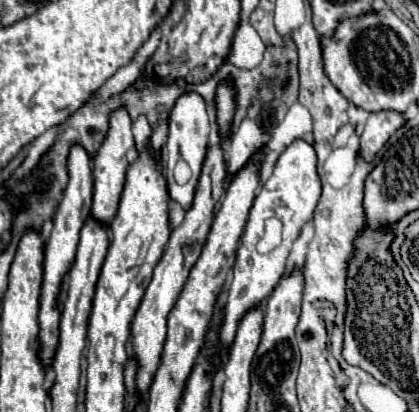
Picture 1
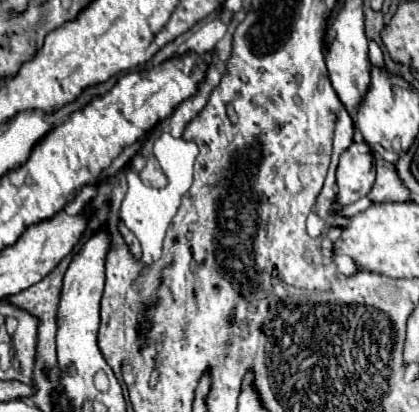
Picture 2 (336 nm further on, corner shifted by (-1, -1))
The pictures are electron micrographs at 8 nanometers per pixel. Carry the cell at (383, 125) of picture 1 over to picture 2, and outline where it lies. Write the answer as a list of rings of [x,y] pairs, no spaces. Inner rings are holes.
[[[353,142],[339,158],[337,166],[337,204],[347,206],[357,202],[361,196],[367,196],[375,182],[373,170],[373,152],[361,142]]]

